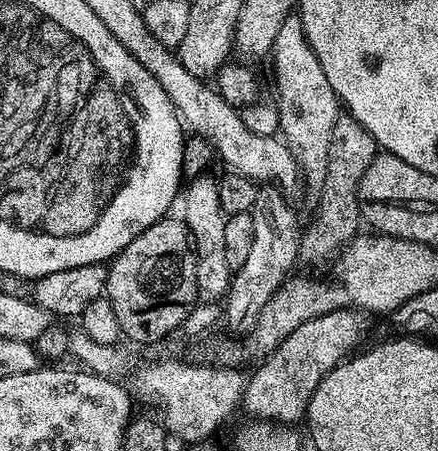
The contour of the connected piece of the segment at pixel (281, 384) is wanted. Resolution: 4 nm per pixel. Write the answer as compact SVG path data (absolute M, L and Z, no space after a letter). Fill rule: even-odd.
M352 308L332 311L299 325L270 352L265 363L246 380L241 396L242 412L258 422L277 425L295 425L308 414L315 389L331 369L350 356L367 333L368 318Z

